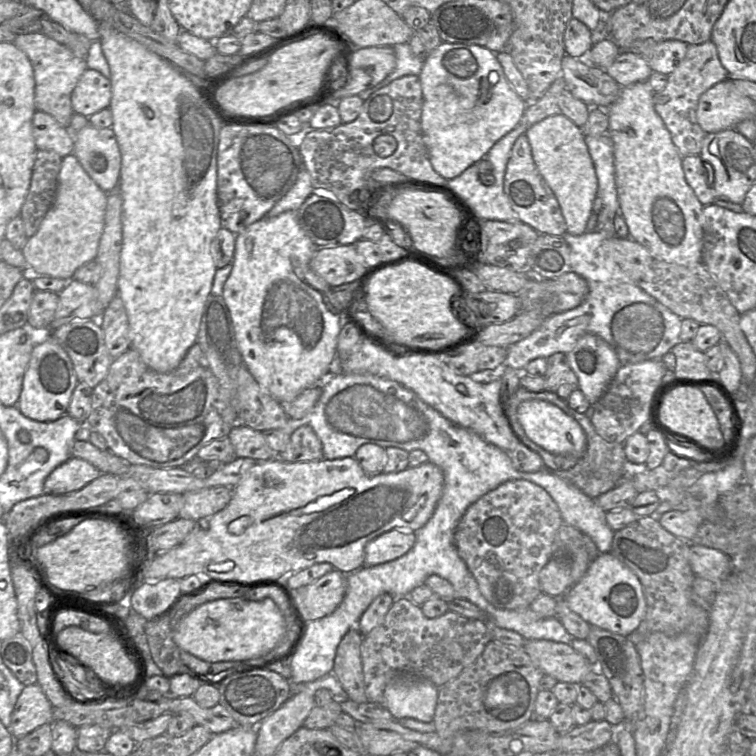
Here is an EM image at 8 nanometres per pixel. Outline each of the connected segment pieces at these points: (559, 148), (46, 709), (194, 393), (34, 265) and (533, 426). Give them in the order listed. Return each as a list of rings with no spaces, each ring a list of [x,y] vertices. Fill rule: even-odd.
[[[559,113],[530,126],[525,132],[535,165],[554,193],[566,223],[566,232],[581,235],[592,214],[598,181],[582,128]]]
[[[38,683],[25,686],[11,715],[9,731],[13,738],[20,739],[43,724],[52,723],[53,710]]]
[[[197,342],[189,348],[179,366],[166,373],[152,370],[135,349],[127,349],[112,360],[106,377],[93,389],[90,415],[84,422],[79,423],[81,426],[89,425],[91,431],[100,433],[108,445],[108,450],[130,464],[154,468],[183,466],[204,445],[224,437],[230,440],[237,457],[252,458],[256,461],[277,457],[277,453],[269,447],[262,432],[238,423],[238,414],[232,405],[229,392],[219,384]]]
[[[74,154],[63,157],[58,175],[58,186],[54,201],[37,232],[28,238],[21,250],[29,273],[65,280],[73,279],[75,271],[87,262],[96,259],[105,224],[107,193],[86,173]]]
[[[521,401],[516,408],[516,418],[526,436],[550,453],[571,455],[579,459],[586,451],[587,439],[581,425],[572,416],[548,401]]]

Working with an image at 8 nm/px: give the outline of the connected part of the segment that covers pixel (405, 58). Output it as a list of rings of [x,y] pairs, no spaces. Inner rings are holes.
[[[408,43],[396,44],[393,46],[396,64],[393,71],[380,83],[372,88],[364,90],[358,94],[358,96],[365,101],[373,92],[388,85],[393,80],[406,75],[419,76],[423,64],[424,57],[415,56]]]

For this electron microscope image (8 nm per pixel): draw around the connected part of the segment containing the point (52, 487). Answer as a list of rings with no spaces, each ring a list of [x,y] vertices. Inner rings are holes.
[[[72,456],[56,467],[46,478],[45,493],[66,494],[80,490],[100,474],[101,472],[91,463]]]

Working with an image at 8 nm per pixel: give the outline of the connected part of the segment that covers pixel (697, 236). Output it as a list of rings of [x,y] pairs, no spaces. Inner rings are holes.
[[[648,82],[635,83],[623,87],[618,99],[606,109],[609,118],[608,135],[613,142],[614,149],[615,180],[619,200],[619,211],[628,226],[629,237],[644,246],[654,257],[668,263],[682,266],[695,265],[702,263],[704,205],[699,201],[694,190],[689,186],[685,179],[682,166],[683,157],[673,143],[669,130],[654,108],[653,97],[654,92],[651,90]]]

